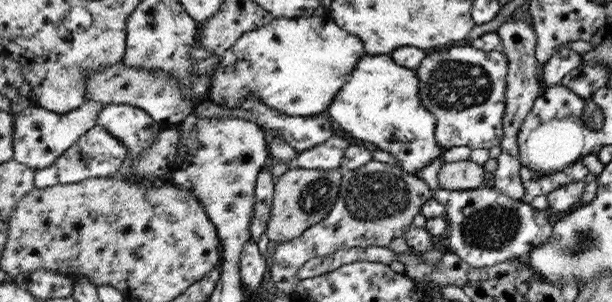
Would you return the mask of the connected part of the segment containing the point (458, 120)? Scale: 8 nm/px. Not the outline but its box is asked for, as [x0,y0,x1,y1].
[416,44,508,151]

